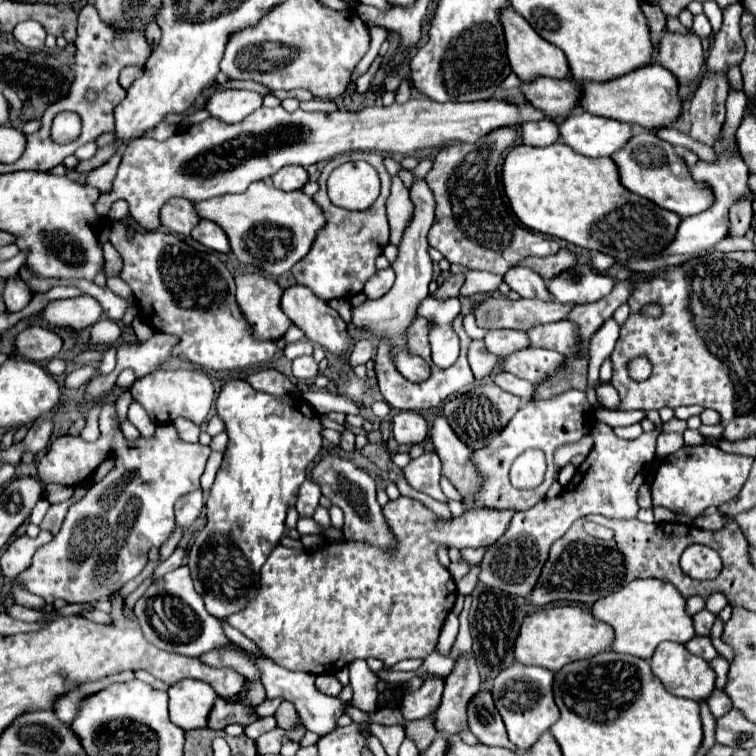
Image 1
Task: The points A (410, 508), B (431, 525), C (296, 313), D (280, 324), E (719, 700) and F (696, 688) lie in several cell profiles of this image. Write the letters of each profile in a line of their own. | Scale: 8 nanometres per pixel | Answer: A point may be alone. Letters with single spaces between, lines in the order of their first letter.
A B
C
D
E
F

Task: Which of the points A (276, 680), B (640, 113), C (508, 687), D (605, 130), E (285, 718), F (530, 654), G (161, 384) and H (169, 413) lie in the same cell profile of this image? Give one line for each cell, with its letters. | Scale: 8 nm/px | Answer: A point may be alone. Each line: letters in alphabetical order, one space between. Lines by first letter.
A
B
C
D
E
F
G H

